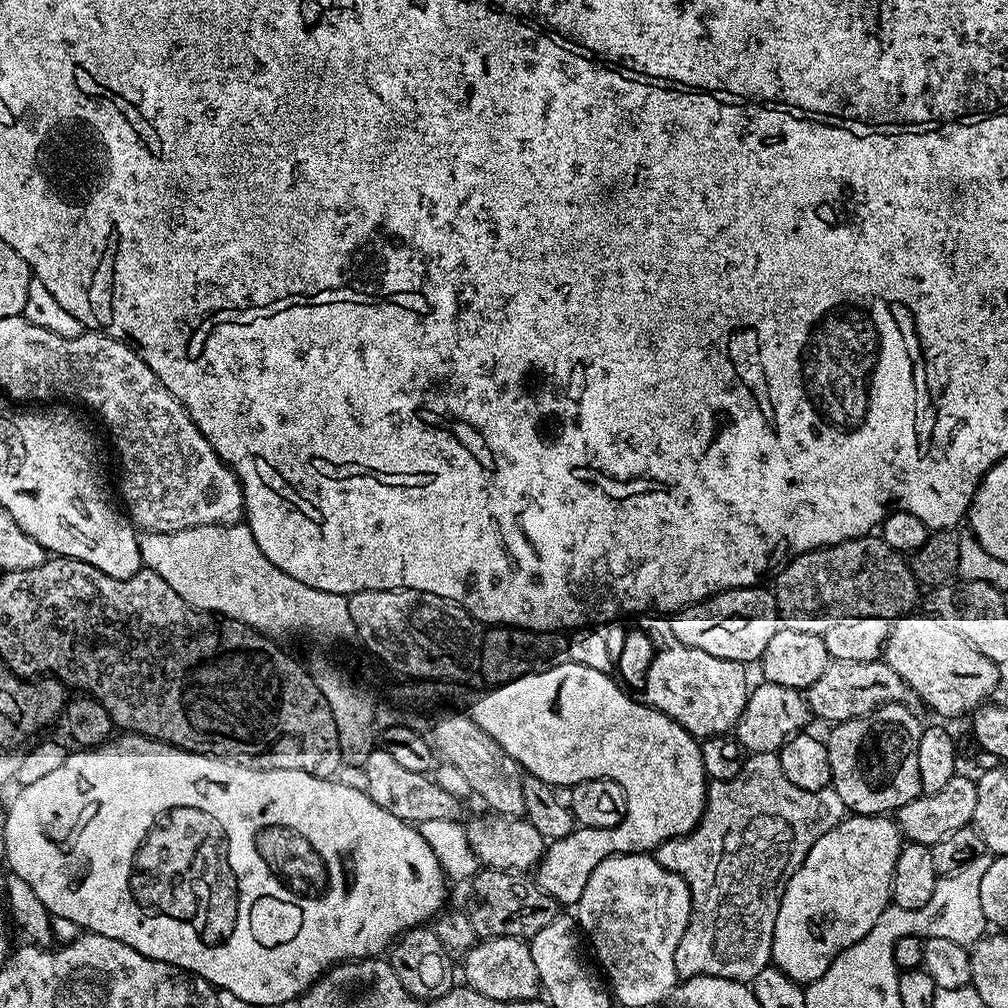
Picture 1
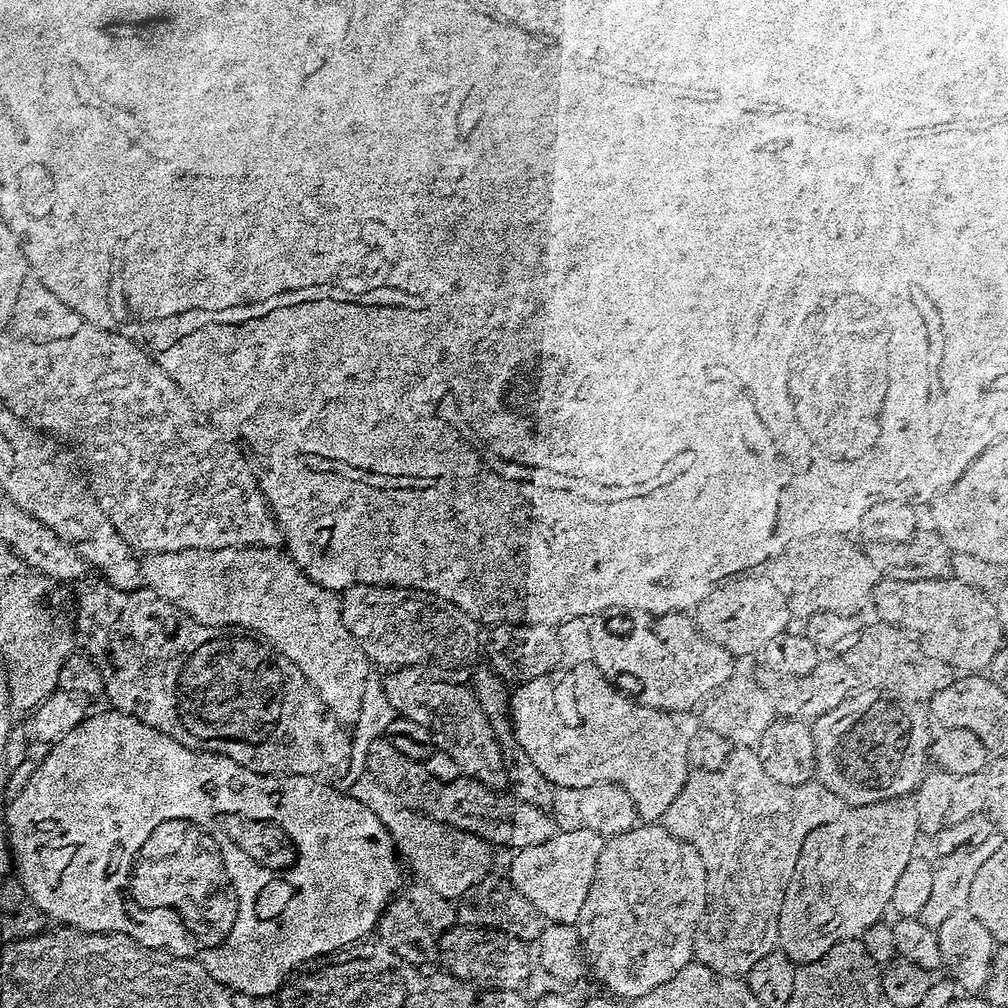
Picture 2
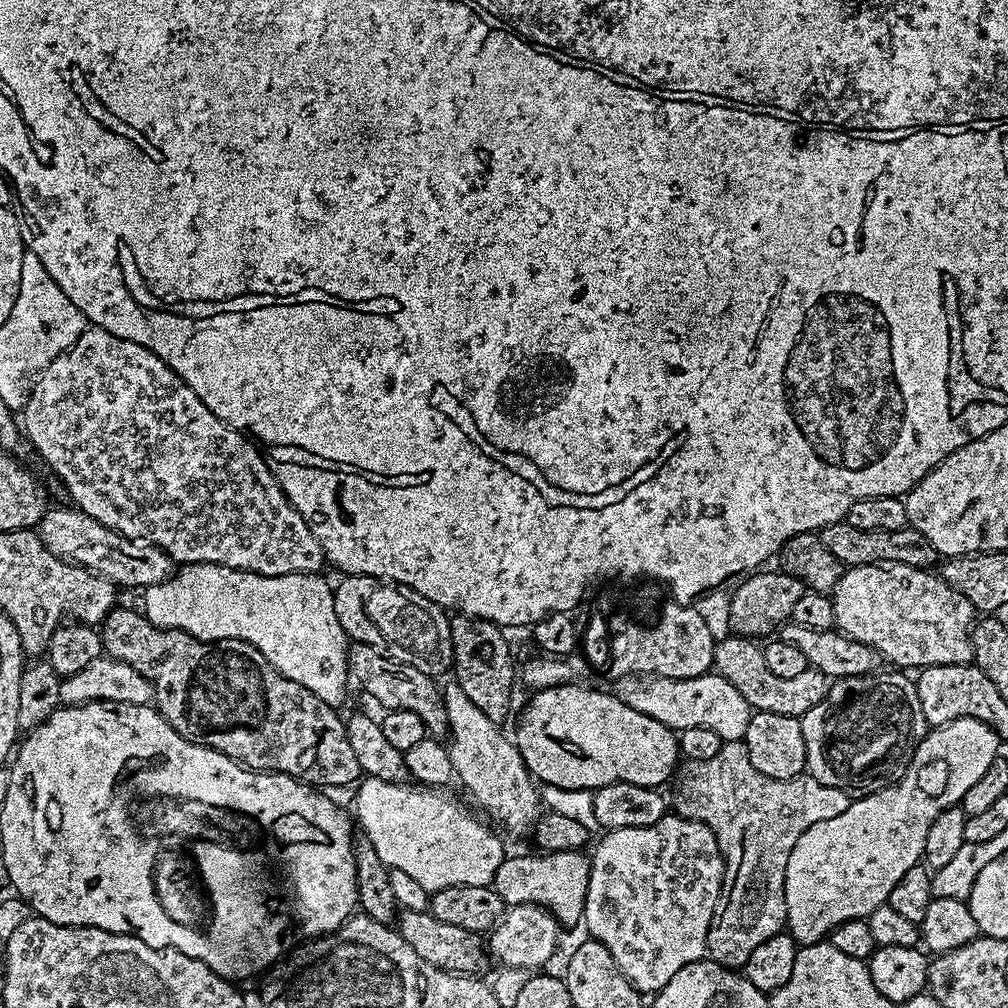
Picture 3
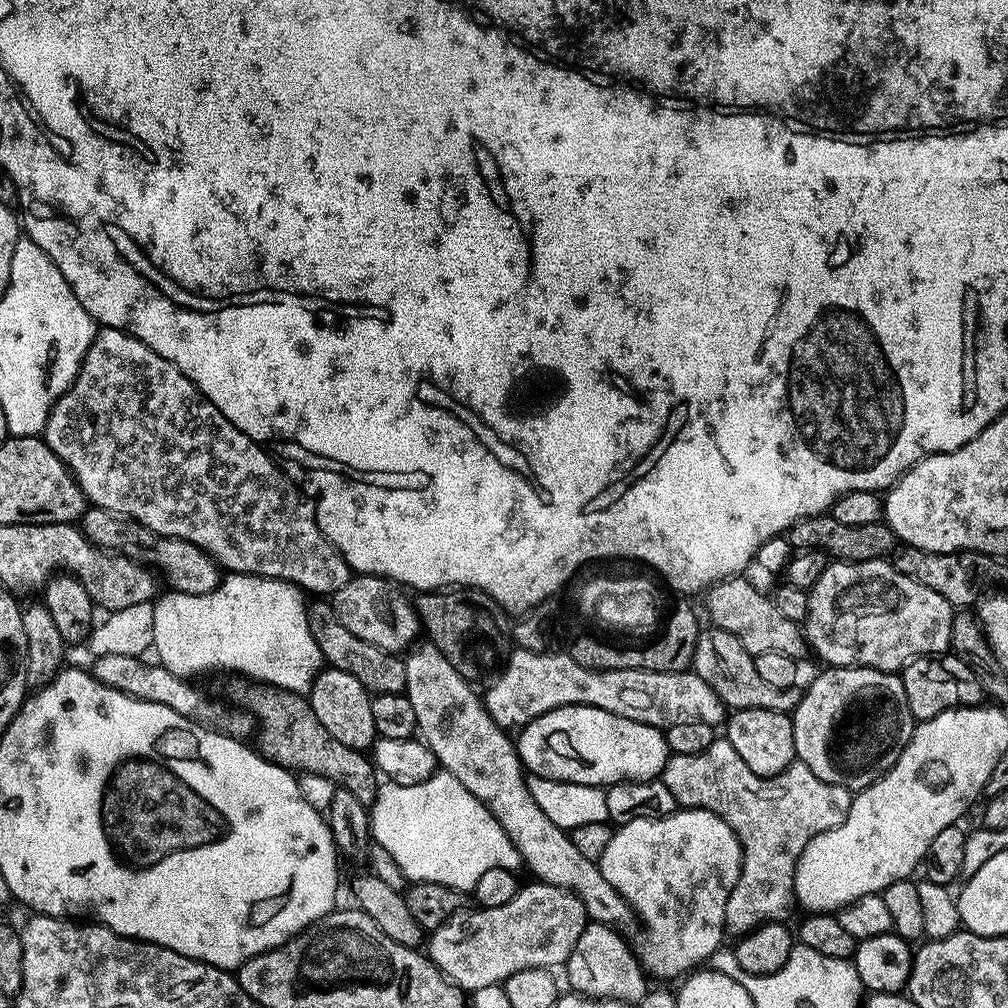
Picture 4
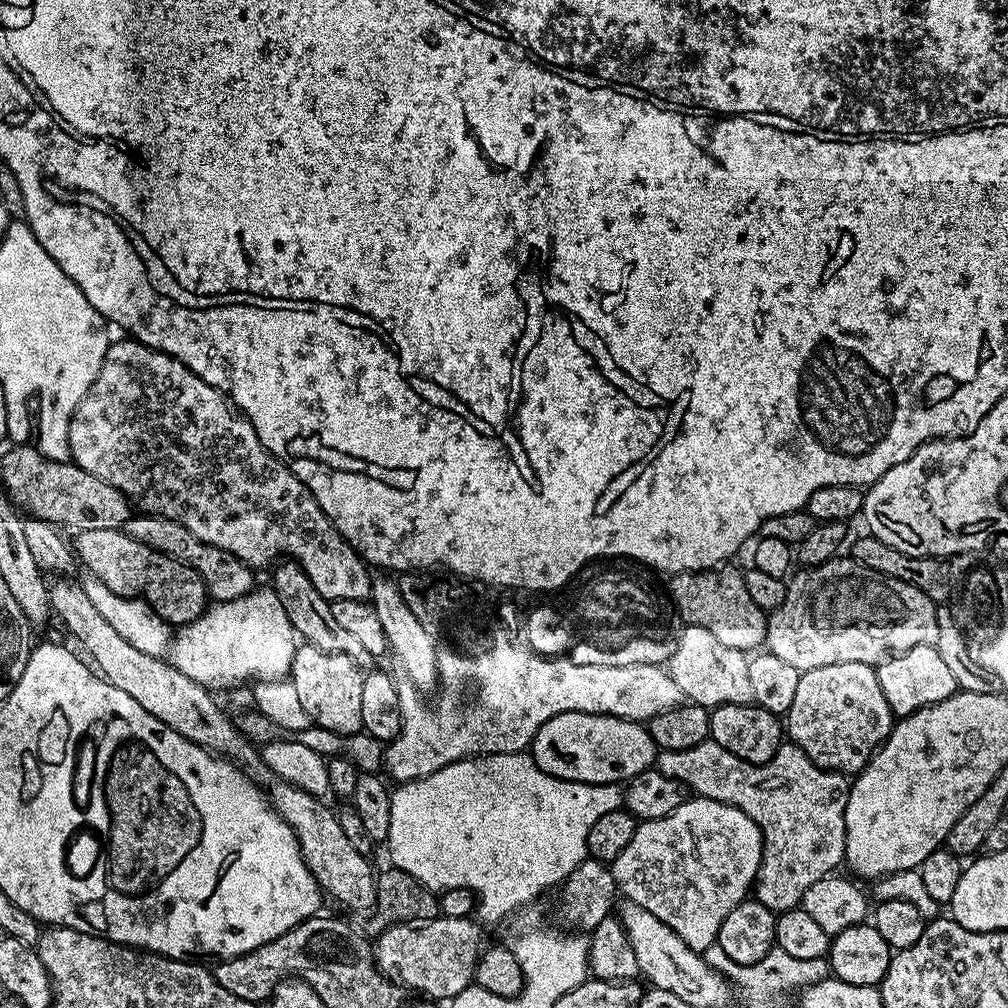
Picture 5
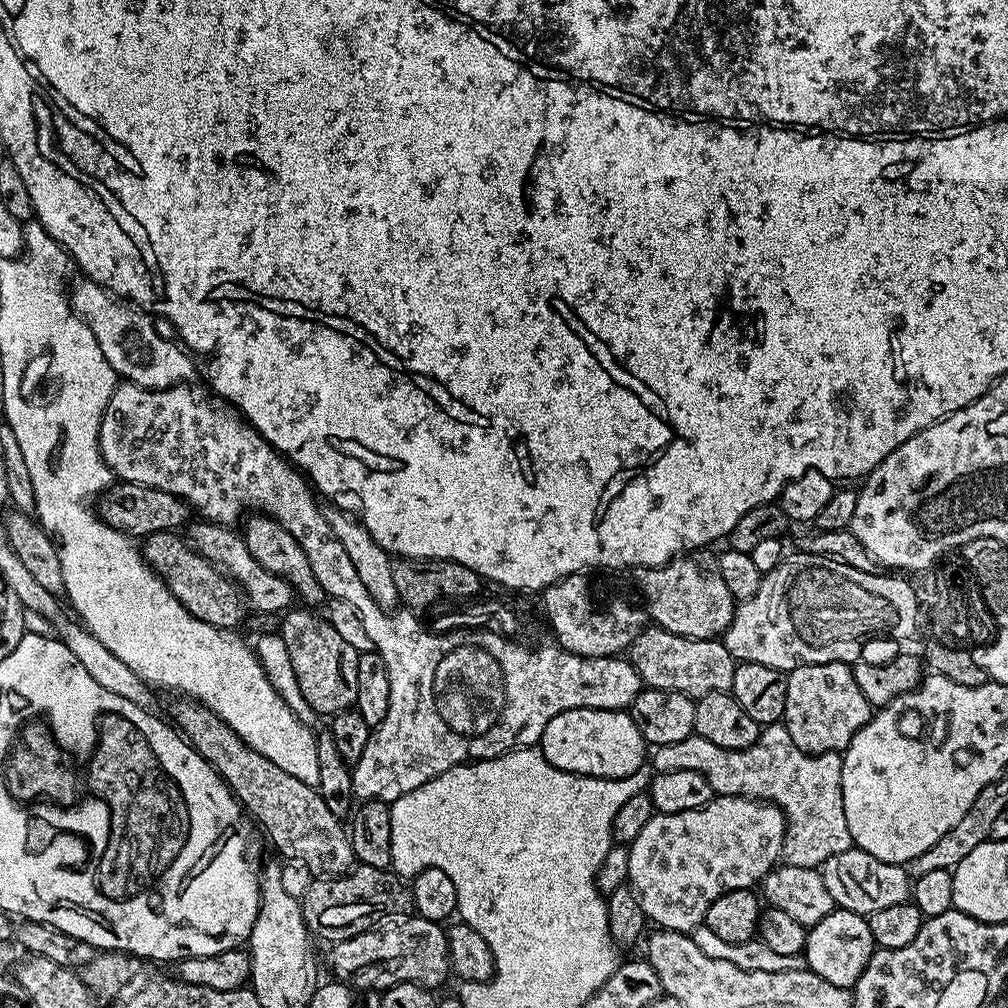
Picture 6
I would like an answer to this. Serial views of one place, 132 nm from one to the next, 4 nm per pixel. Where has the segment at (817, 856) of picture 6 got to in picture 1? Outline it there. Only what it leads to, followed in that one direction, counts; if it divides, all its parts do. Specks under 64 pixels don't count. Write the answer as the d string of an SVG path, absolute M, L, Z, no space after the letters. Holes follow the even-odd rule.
M754 752L745 759L742 770L734 778L729 780L713 780L707 785L704 798L704 812L700 815L692 831L685 836L675 836L672 840L662 842L654 850L656 861L666 870L678 874L686 882L692 899L692 913L688 919L686 930L682 934L682 942L678 942L678 950L674 950L674 966L676 975L680 978L691 976L717 976L718 978L732 979L743 982L751 982L762 969L769 967L772 958L772 943L774 942L774 922L778 918L778 906L782 902L782 894L790 882L790 878L802 866L806 854L834 826L845 819L846 809L842 798L838 798L836 791L831 786L822 790L802 790L802 786L794 786L786 774L782 774L782 762L776 752Z

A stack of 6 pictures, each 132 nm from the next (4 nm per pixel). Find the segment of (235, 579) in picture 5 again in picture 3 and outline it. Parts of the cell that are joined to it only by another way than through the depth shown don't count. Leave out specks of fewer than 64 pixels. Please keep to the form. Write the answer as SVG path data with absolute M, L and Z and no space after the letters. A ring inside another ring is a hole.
M49 507L39 522L38 535L41 542L50 550L50 554L63 560L70 560L73 564L81 564L83 568L88 568L97 576L104 576L111 584L121 589L145 590L151 584L164 583L174 576L173 560L158 546L126 538L102 526L102 522L90 518L90 514L81 512L79 508L67 507Z

